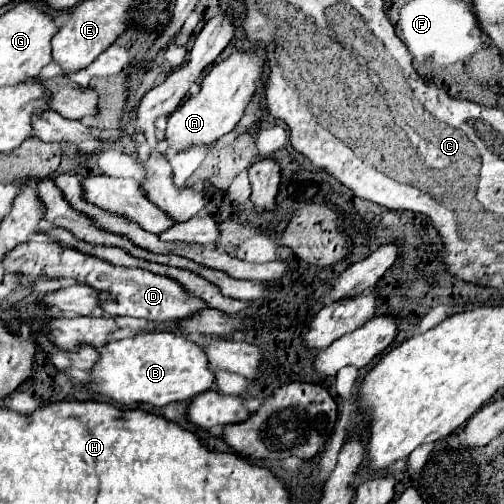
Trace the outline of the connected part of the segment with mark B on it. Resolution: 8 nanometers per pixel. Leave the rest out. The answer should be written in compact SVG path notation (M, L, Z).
M175 329L172 332L146 332L132 338L116 340L100 350L100 360L92 368L92 390L106 394L126 408L134 402L148 402L154 406L166 406L178 400L192 400L198 394L210 390L216 384L214 370L200 344L186 340Z

